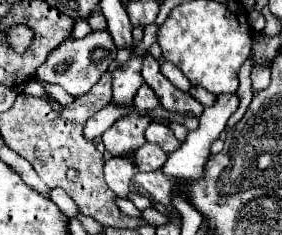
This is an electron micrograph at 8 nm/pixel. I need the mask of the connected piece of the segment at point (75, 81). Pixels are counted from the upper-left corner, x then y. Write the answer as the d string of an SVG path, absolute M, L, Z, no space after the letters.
M107 30L91 32L81 40L67 38L63 44L59 44L59 48L55 48L55 52L51 52L47 62L39 66L37 80L41 84L57 84L67 94L79 98L79 96L87 94L99 82L101 74L107 72L107 68L115 60L115 54L117 54L117 48L115 48L115 44L111 40L111 34Z

